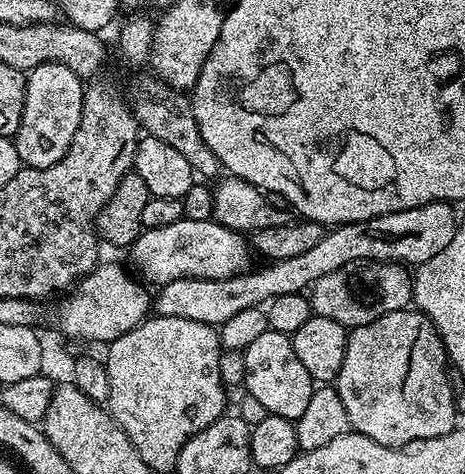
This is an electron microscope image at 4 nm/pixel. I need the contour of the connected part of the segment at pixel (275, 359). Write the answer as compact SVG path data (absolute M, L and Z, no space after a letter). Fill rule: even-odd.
M267 328L244 351L245 392L252 399L266 408L267 413L280 415L284 419L297 423L300 415L308 407L308 399L312 399L316 383L308 375L308 371L300 364L296 351L292 351L292 343L287 334Z

